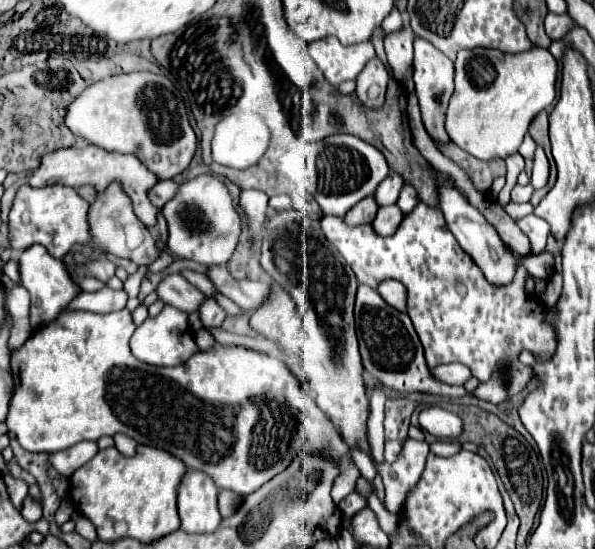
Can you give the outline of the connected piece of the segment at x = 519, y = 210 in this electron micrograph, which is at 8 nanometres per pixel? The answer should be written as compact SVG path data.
M510 201L505 207L505 212L513 219L518 220L534 212L534 207L530 203L515 203Z

